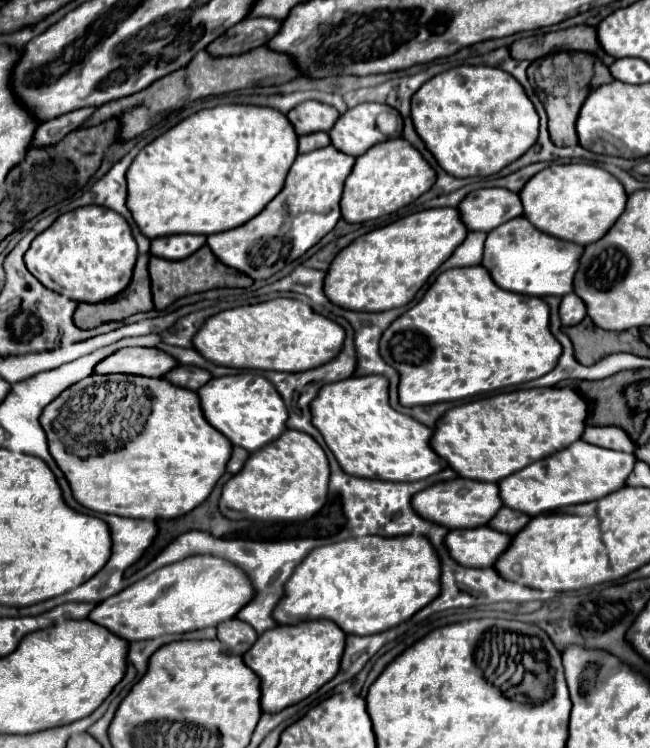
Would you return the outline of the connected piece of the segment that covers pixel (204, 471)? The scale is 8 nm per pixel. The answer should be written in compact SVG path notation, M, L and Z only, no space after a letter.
M92 374L84 380L80 380L78 384L66 388L54 402L50 402L40 416L40 424L48 436L50 454L56 460L58 468L64 472L64 476L72 488L74 500L92 512L116 514L116 516L124 516L124 518L150 518L150 520L166 518L166 520L170 520L170 518L178 518L178 516L192 512L196 506L200 506L210 496L212 488L216 486L216 482L224 474L226 462L228 462L230 452L232 452L230 440L224 434L220 434L216 428L212 428L208 424L208 420L204 418L198 394L192 390L174 386L164 378L146 378L146 376L130 376L130 374L108 374L108 376Z

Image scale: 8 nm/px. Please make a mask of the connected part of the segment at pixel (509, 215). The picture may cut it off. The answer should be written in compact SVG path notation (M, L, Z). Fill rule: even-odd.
M482 188L470 192L458 204L460 218L468 230L490 232L502 222L508 222L522 214L518 194L506 188Z

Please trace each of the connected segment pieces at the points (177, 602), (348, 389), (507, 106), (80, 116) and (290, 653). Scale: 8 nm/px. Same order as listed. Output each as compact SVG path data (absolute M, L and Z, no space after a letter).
M190 556L168 564L102 600L88 614L88 620L104 626L126 642L138 642L164 634L184 634L218 626L220 622L234 618L252 594L254 588L240 568L216 556Z
M350 376L340 382L330 382L320 388L316 402L312 402L312 424L324 436L326 446L334 452L342 470L352 476L378 478L390 482L414 482L428 478L448 464L430 448L432 428L416 422L414 418L396 412L388 402L388 380L384 376Z
M456 66L430 78L412 98L418 136L438 164L456 178L490 176L518 160L534 142L540 118L524 86L494 66Z
M88 106L88 108L78 108L78 110L72 110L68 114L62 114L58 118L52 118L52 120L44 122L44 126L40 126L38 134L34 136L32 146L44 146L44 144L60 142L68 132L82 126L94 112L96 112L96 108Z
M328 620L300 622L298 626L276 626L242 656L244 664L260 678L262 712L280 712L320 690L338 672L344 652L344 632Z

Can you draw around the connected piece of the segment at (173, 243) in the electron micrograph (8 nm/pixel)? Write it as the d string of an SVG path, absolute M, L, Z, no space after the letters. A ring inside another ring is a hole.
M200 234L162 236L152 240L150 254L168 258L168 260L180 260L180 258L188 258L188 254L194 254L204 244L206 244L206 236L200 236Z

